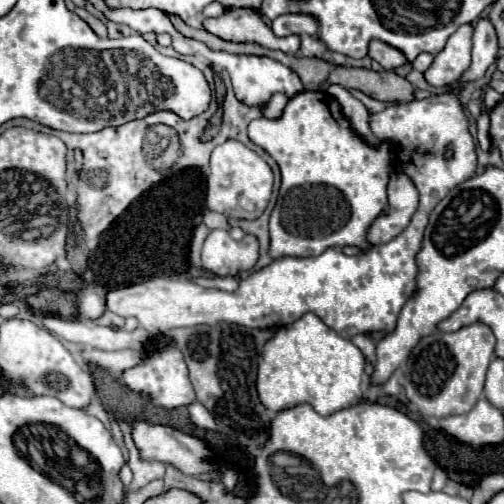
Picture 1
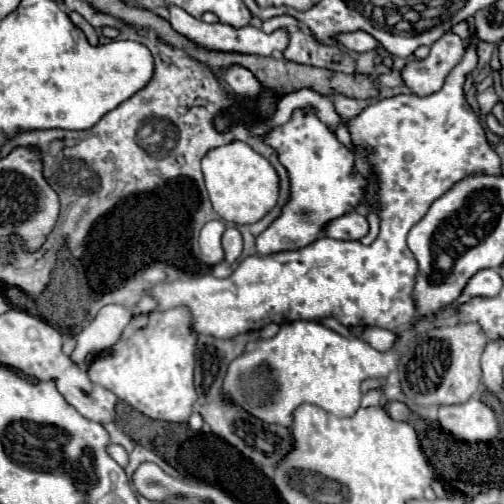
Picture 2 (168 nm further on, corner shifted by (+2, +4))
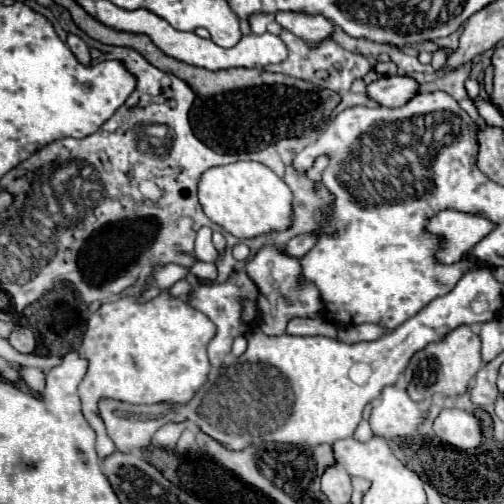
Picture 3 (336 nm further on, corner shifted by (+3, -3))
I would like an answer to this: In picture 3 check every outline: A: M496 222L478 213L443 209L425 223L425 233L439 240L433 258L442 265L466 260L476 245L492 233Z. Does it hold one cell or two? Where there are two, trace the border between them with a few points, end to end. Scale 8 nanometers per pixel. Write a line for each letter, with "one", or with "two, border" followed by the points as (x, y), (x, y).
A: one

